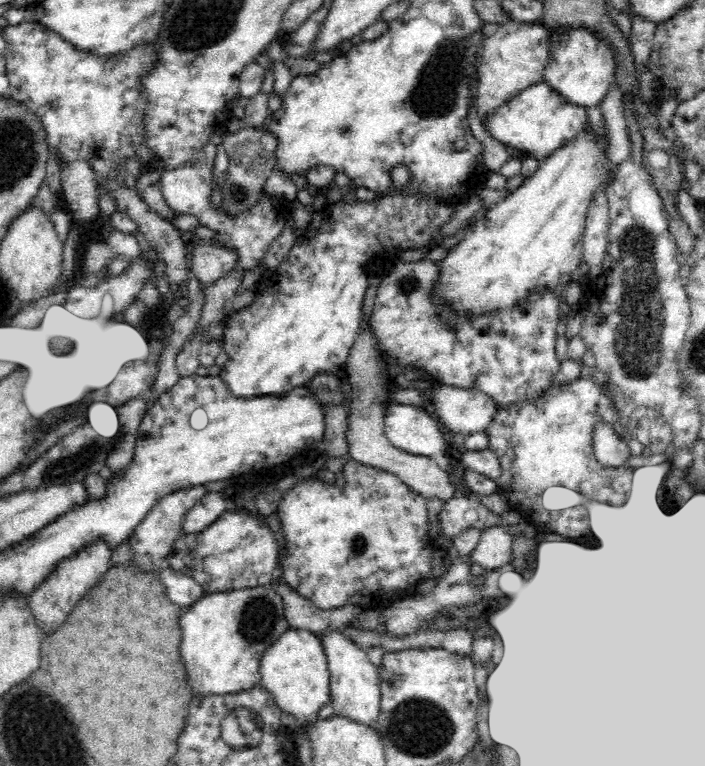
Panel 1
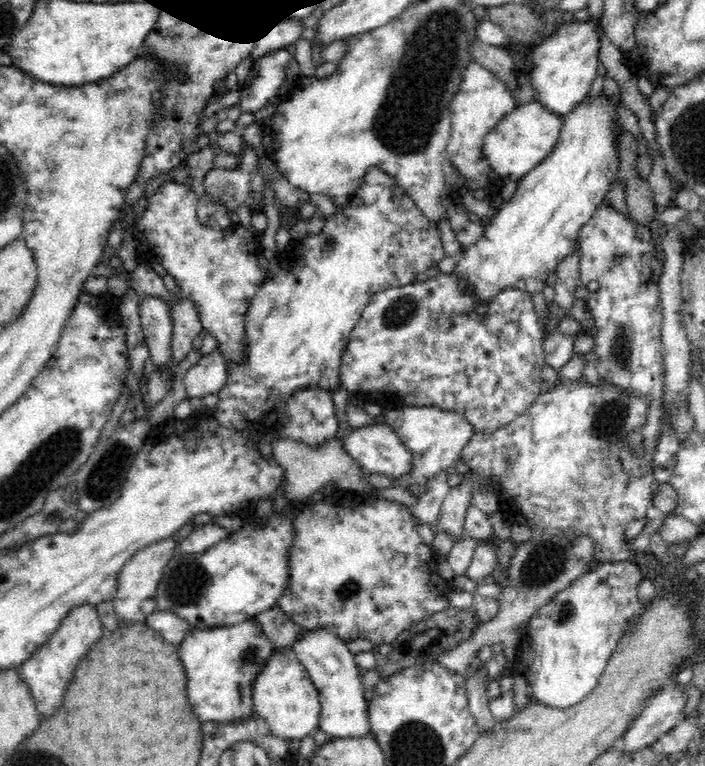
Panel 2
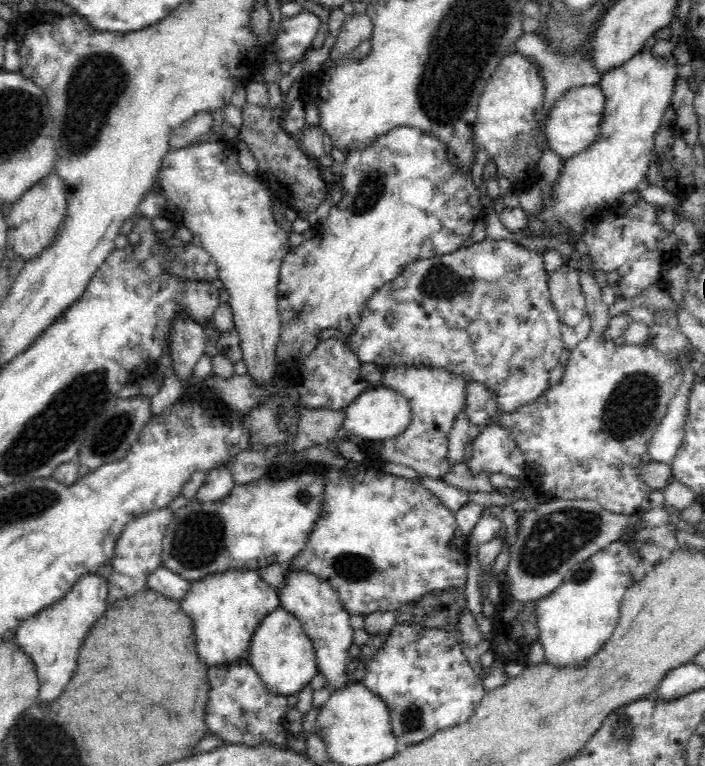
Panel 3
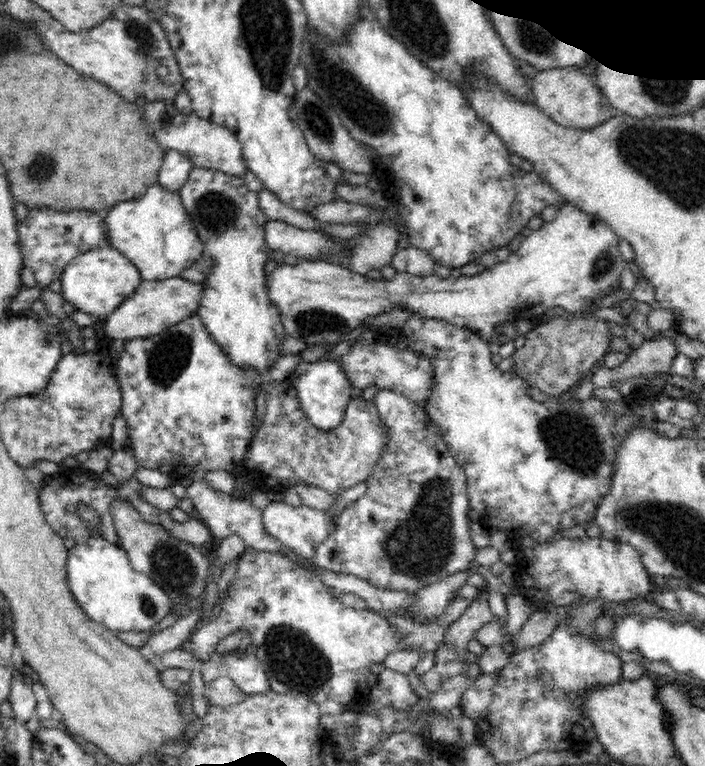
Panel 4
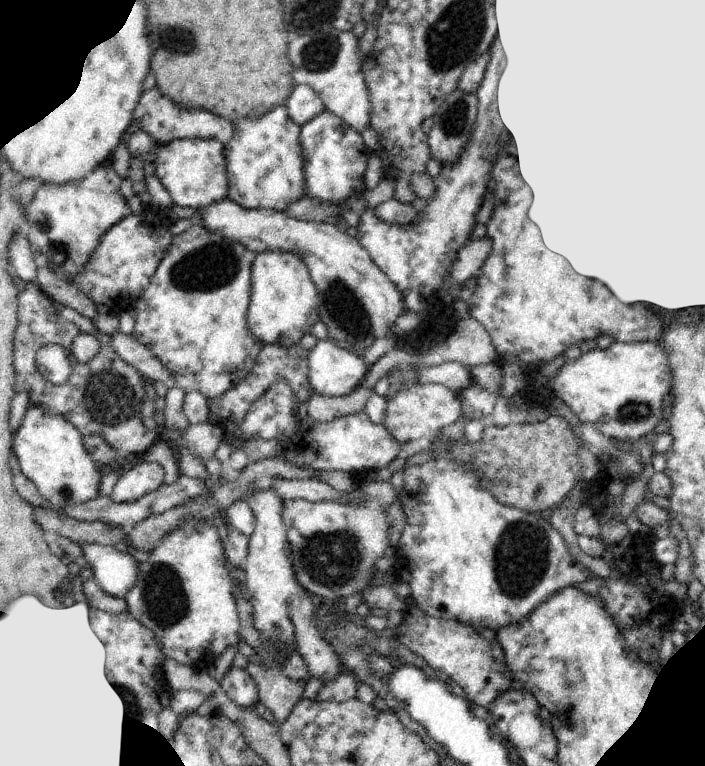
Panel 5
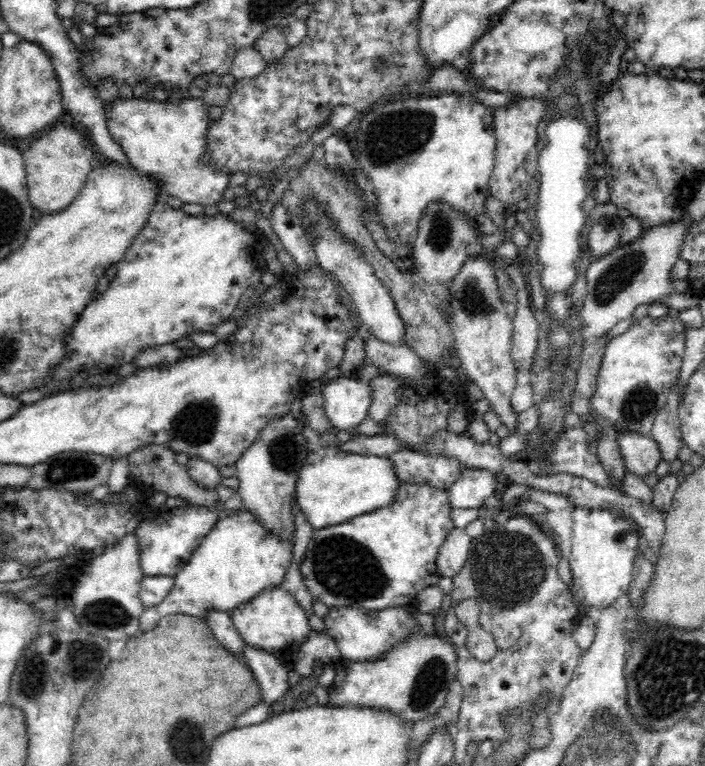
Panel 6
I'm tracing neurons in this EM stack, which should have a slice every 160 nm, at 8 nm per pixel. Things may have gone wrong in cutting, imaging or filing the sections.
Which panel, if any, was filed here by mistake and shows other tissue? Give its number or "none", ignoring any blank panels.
none

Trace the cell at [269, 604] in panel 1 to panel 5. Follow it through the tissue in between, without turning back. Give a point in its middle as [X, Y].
[264, 165]

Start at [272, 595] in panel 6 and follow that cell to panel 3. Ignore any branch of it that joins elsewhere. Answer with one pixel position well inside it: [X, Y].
[281, 654]

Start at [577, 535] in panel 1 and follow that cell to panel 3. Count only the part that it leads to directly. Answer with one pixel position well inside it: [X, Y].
[586, 438]

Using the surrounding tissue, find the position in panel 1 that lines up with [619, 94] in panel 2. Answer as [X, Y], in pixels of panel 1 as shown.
[653, 77]

